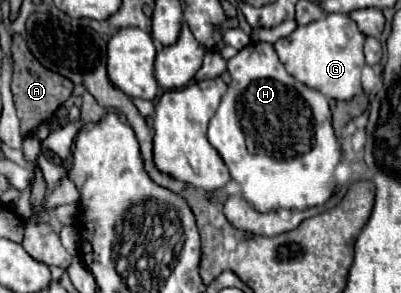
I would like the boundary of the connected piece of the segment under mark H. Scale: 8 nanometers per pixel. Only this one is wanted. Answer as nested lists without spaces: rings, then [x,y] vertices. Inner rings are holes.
[[[251,42],[241,48],[227,62],[227,70],[231,74],[231,84],[217,114],[209,122],[207,136],[225,160],[231,178],[241,184],[241,196],[245,196],[253,208],[261,208],[261,212],[277,208],[305,210],[325,204],[335,190],[335,166],[341,162],[341,148],[331,126],[327,98],[287,74],[273,44],[267,42]]]

